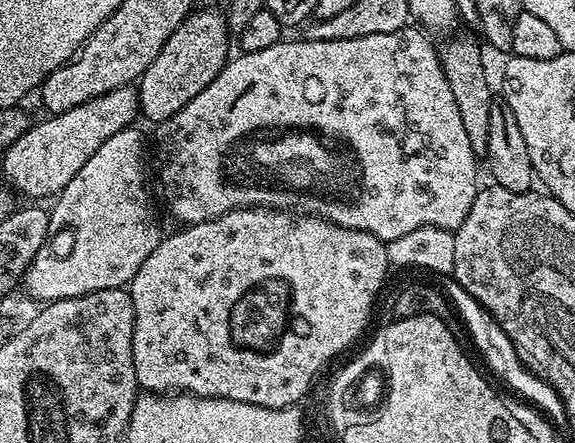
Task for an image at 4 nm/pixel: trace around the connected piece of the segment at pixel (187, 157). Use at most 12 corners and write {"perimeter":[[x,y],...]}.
{"perimeter":[[425,33],[285,39],[164,121],[185,225],[260,164],[385,242],[478,191]]}

